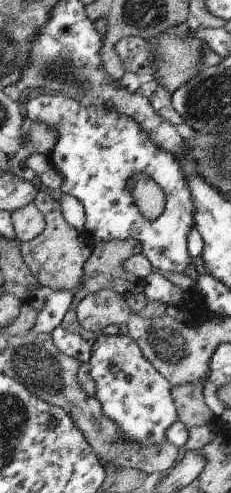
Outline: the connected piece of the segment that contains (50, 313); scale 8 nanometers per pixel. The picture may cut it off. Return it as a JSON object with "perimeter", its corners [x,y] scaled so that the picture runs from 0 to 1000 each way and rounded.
{"perimeter":[[[234,590],[199,602],[190,623],[173,627],[165,647],[139,671],[147,675],[221,677],[242,663],[260,661],[281,635],[303,623],[316,604],[312,590]]]}

